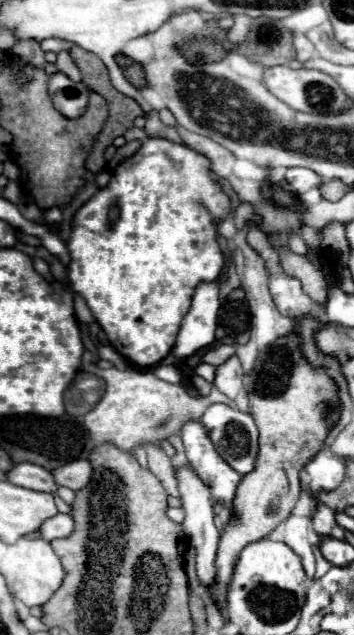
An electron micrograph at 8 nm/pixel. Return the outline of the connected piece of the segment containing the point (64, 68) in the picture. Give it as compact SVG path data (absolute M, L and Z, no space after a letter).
M66 51L58 53L58 59L56 59L54 65L58 67L60 73L72 77L72 81L80 81L80 79L82 79L82 77L80 77L80 71L76 69L76 65L74 65L74 61L72 61L72 57L70 57L70 53L66 53Z

